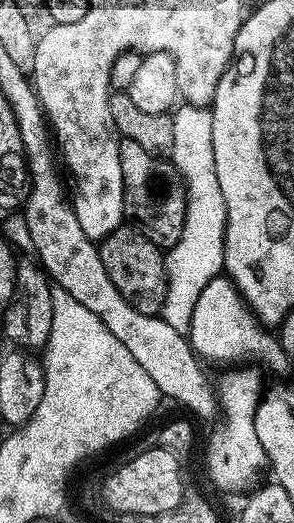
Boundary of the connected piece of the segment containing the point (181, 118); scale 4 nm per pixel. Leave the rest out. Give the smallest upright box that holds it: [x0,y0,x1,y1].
[165,104,227,327]

